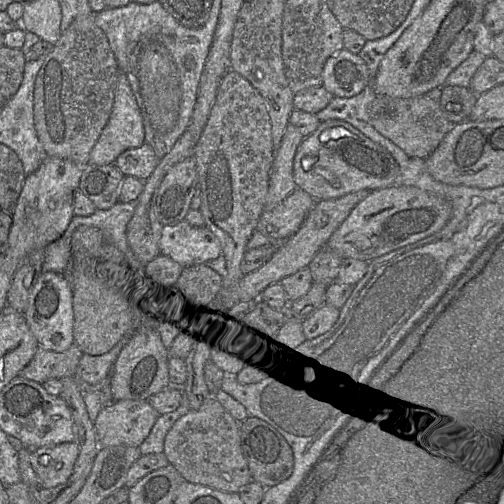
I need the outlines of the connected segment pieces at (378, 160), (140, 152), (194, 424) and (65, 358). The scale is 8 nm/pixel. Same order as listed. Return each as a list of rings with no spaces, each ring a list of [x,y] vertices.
[[[342,120],[322,121],[312,134],[303,138],[293,161],[296,188],[304,190],[316,201],[339,198],[359,190],[374,191],[386,188],[396,184],[398,174],[399,166],[388,150]]]
[[[144,143],[140,147],[128,149],[121,153],[114,165],[124,176],[133,176],[143,182],[151,175],[159,163],[153,148]]]
[[[213,394],[200,408],[189,410],[174,423],[165,437],[164,454],[185,481],[239,494],[240,489],[252,480],[240,423]]]
[[[76,343],[63,352],[40,348],[20,372],[20,376],[43,384],[51,378],[77,377],[77,368],[83,352]]]

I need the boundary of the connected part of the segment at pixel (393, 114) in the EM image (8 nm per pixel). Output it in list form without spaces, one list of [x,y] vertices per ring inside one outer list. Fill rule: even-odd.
[[[376,95],[369,105],[369,117],[374,128],[400,147],[406,154],[426,159],[449,132],[452,124],[444,117],[439,101],[426,95],[393,98]]]

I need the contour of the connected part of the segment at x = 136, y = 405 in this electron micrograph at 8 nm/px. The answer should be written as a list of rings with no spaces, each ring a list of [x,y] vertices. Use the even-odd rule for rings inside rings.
[[[148,400],[106,402],[94,420],[99,445],[139,447],[158,416]]]

